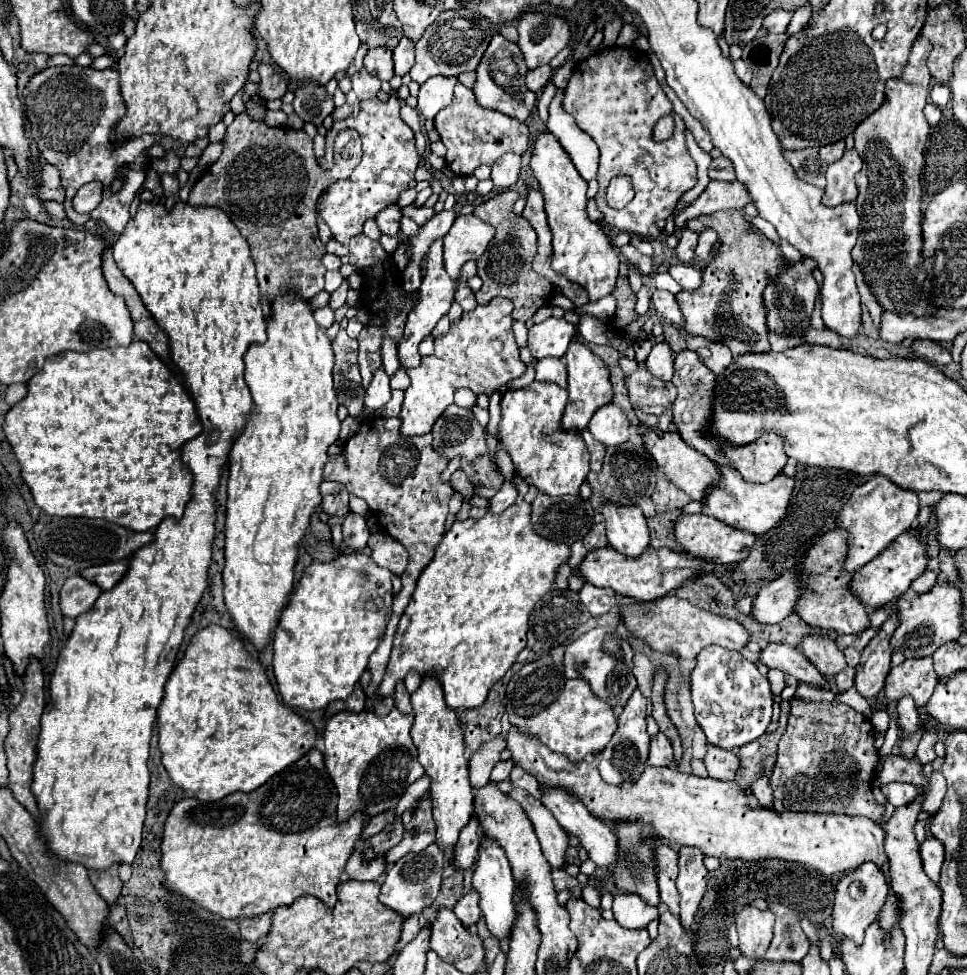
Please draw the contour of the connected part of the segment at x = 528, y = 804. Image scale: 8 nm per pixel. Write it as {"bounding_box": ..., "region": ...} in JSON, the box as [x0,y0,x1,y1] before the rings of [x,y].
{"bounding_box":[509,789,569,869],"region":[[[513,789],[509,793],[509,797],[519,801],[521,807],[525,809],[527,817],[531,819],[535,833],[539,837],[543,855],[547,857],[549,865],[553,869],[561,869],[567,863],[565,861],[565,851],[569,847],[567,831],[563,831],[563,827],[559,827],[557,819],[551,815],[551,811],[547,811],[543,807],[543,803],[537,801],[533,795],[529,795],[525,789]]]}

